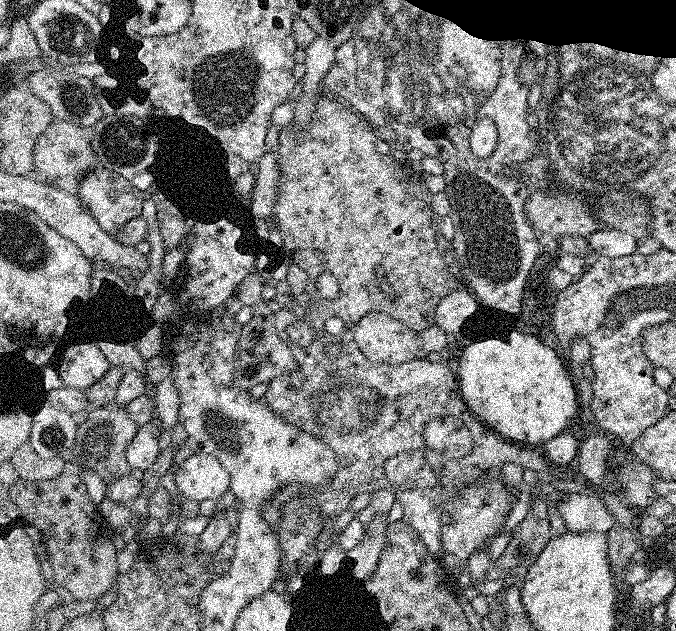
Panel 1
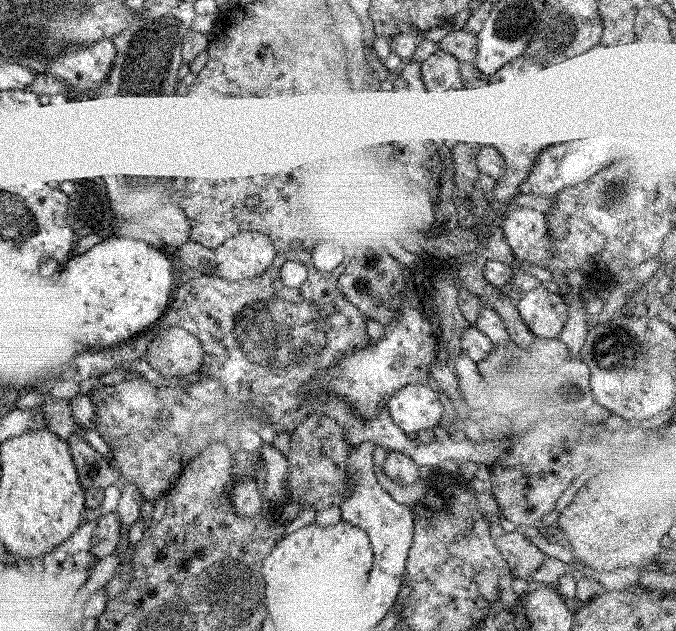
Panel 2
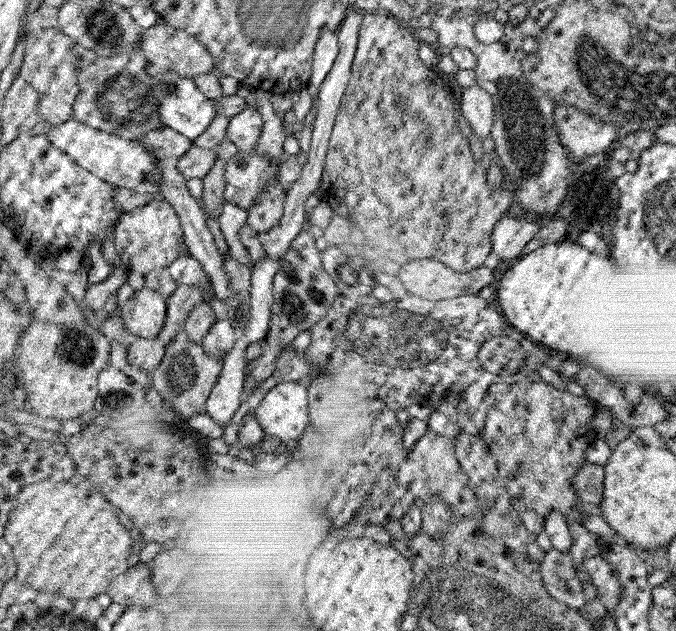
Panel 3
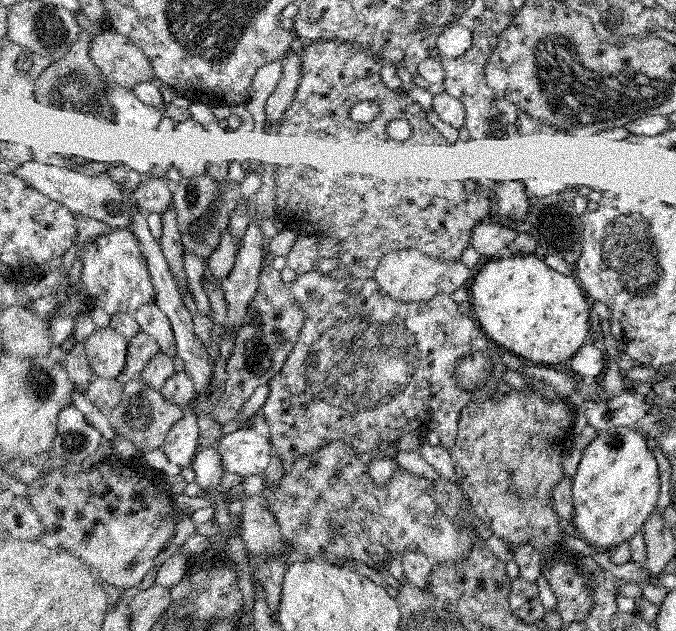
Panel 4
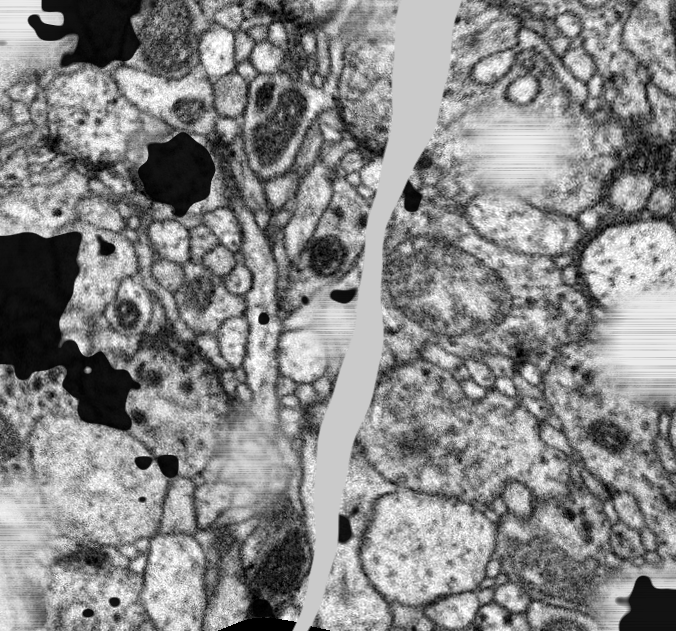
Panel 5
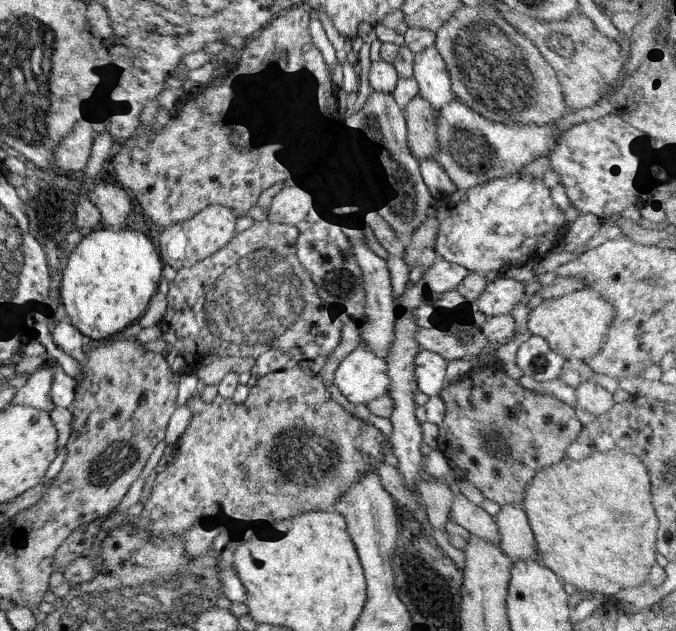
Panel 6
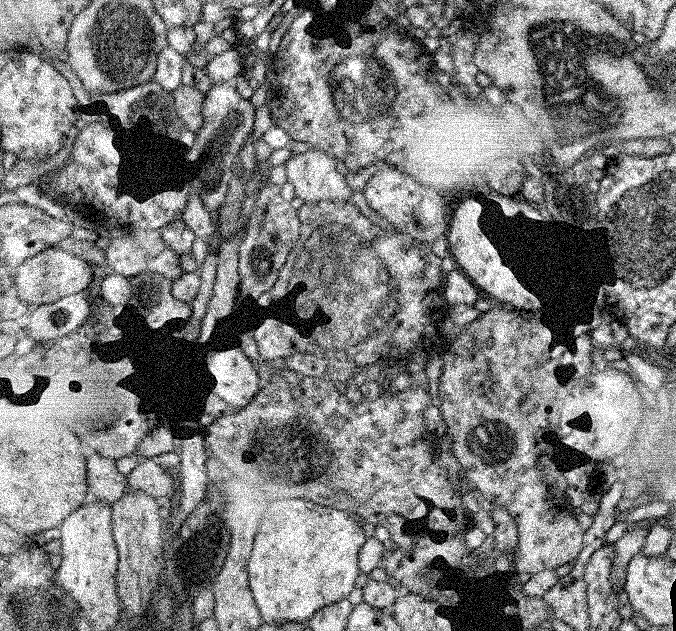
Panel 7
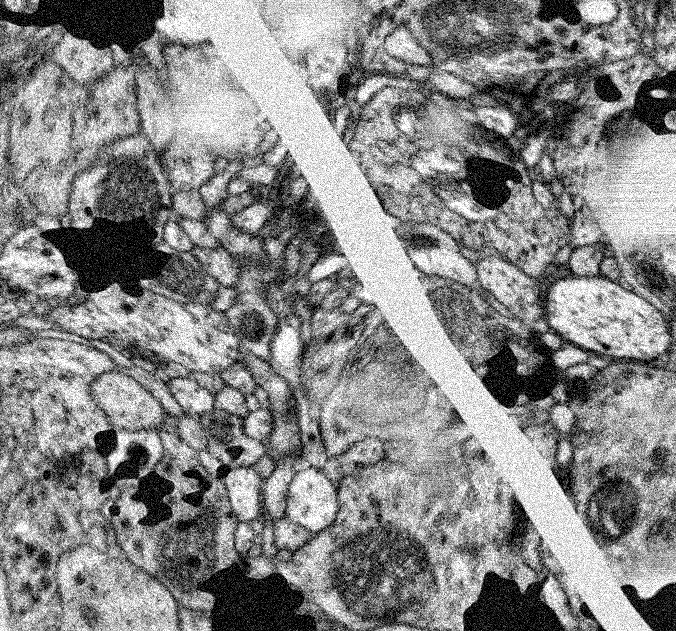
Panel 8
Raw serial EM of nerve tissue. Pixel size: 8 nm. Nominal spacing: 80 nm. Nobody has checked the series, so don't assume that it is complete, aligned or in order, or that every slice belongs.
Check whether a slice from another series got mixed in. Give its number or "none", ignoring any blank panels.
none

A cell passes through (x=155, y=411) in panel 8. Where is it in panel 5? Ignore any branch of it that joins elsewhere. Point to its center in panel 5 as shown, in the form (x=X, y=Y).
(x=92, y=262)

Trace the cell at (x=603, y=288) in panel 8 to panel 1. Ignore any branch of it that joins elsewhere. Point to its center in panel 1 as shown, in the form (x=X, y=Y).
(x=511, y=383)

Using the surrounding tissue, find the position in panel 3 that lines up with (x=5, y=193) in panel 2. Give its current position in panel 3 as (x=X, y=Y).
(x=675, y=182)

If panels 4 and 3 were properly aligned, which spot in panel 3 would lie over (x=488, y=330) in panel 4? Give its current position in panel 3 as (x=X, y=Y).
(x=514, y=321)

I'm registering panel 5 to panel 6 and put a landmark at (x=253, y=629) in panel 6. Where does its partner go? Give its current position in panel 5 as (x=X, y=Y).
(x=483, y=598)

